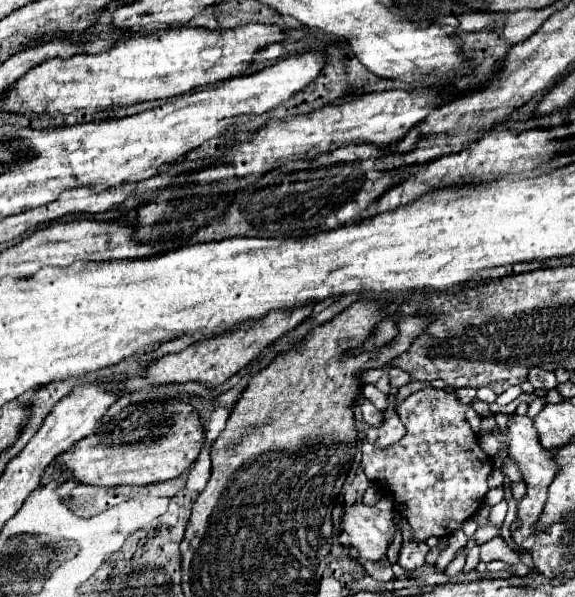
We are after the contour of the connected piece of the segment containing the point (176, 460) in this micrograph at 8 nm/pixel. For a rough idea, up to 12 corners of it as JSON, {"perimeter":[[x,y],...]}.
{"perimeter":[[163,393],[55,459],[77,483],[149,485],[201,453],[199,411]]}

